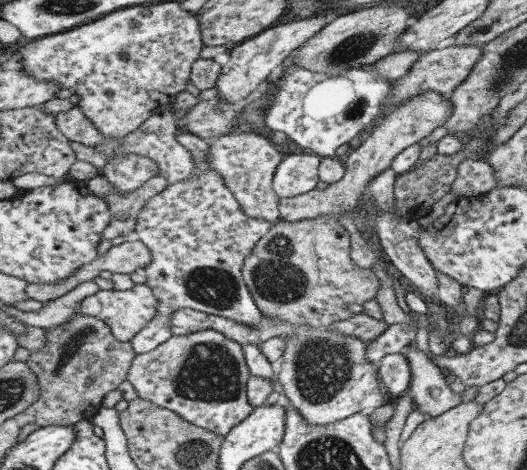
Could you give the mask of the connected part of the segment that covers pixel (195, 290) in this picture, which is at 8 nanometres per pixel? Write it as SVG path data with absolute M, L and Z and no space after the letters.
M192 108L180 110L180 112L173 113L173 118L178 127L177 140L187 148L195 161L194 177L174 183L168 189L152 197L140 211L135 225L134 237L146 244L153 257L150 265L142 270L142 274L147 277L145 283L159 301L159 311L152 318L152 322L129 341L137 354L148 353L173 336L170 316L173 311L180 308L192 308L210 315L224 317L248 326L248 328L258 328L263 318L244 281L241 267L261 237L266 235L266 232L270 231L280 219L268 222L244 213L234 194L224 185L222 177L209 168L208 141L179 129L181 120L186 119L190 111Z

